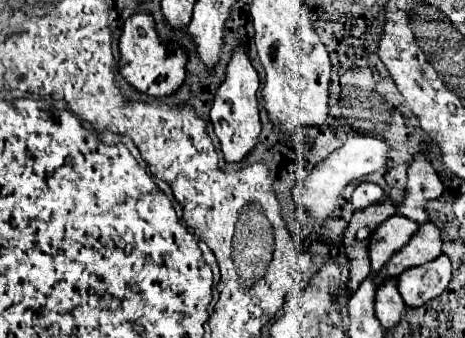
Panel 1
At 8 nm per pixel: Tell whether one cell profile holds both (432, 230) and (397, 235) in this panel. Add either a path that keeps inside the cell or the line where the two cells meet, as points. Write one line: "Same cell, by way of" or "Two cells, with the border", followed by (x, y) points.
Two cells, with the border (379, 273), (379, 270), (384, 268), (385, 264), (391, 259), (391, 256), (409, 242), (420, 225)

